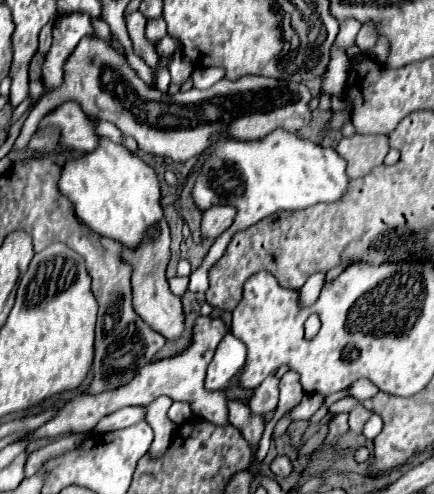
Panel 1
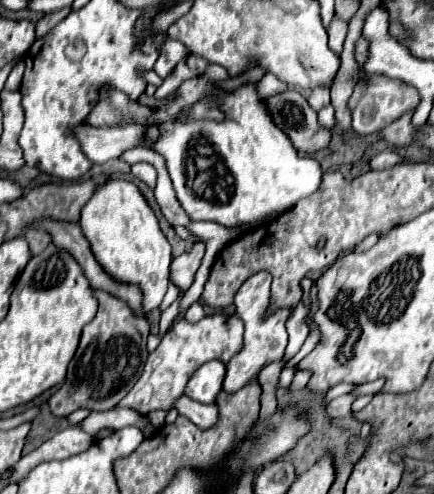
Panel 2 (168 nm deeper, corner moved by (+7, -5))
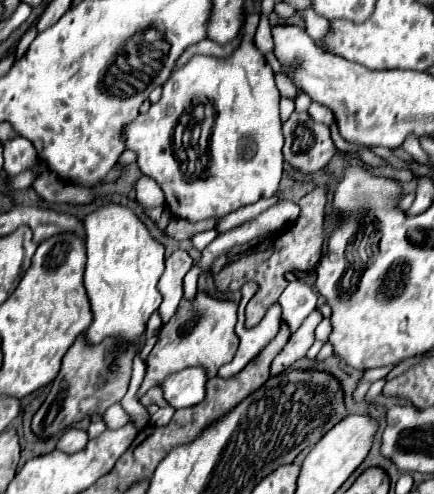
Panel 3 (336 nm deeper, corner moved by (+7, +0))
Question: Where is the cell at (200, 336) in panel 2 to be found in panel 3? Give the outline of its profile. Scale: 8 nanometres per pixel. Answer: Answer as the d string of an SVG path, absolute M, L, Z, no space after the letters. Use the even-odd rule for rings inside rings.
M197 290L193 300L181 300L175 316L159 330L157 344L147 356L147 372L145 380L139 388L137 396L143 396L151 386L159 386L165 376L179 372L189 366L201 366L207 372L208 378L217 376L219 368L233 360L239 338L235 334L237 324L237 304L229 300L219 300L209 296L205 290Z

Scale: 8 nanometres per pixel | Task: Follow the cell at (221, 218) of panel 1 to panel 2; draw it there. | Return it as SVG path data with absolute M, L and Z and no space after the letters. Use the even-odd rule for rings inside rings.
M195 239L193 247L189 251L185 251L183 255L175 257L171 263L171 281L175 285L179 285L181 291L189 289L189 285L193 283L193 277L201 265L201 259L205 255L205 241L203 239Z

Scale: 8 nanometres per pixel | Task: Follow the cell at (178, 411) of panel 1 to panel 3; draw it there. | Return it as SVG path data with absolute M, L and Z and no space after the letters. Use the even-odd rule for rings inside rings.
M165 406L165 408L159 408L153 416L151 416L151 424L155 424L155 426L165 426L169 420L171 420L171 416L173 416L173 408L169 408L169 406Z

